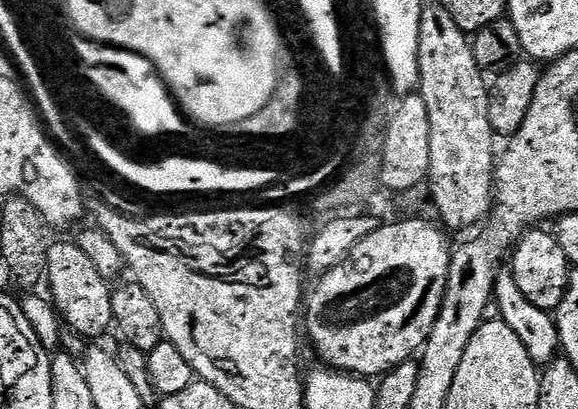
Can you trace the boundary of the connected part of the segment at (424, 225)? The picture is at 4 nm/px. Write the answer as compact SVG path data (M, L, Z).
M398 219L398 224L382 223L380 228L371 234L367 234L355 247L350 249L349 255L341 264L336 265L320 277L317 289L313 293L308 293L307 303L303 308L303 328L309 331L309 340L313 343L313 348L317 351L317 356L322 365L332 368L338 372L360 376L362 378L380 378L385 373L391 371L395 366L402 364L404 360L412 360L425 347L427 338L431 334L431 326L435 326L435 318L439 318L439 310L443 306L443 298L447 290L447 278L449 277L449 257L451 247L445 241L446 233L436 224L428 224L428 219Z

